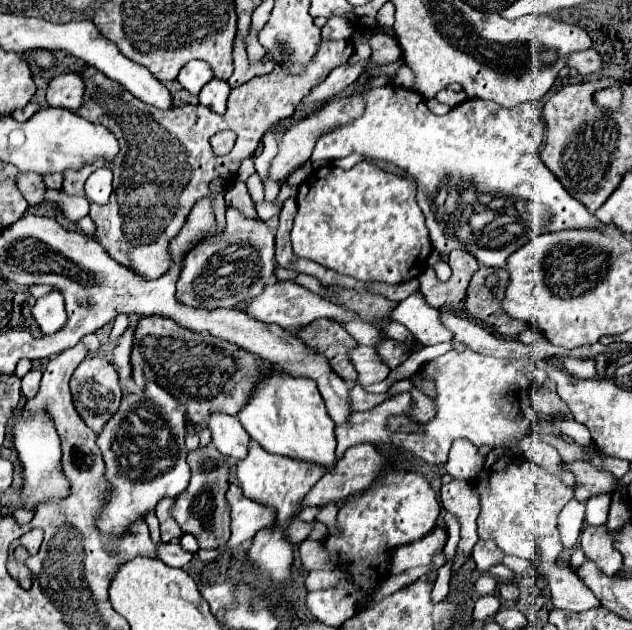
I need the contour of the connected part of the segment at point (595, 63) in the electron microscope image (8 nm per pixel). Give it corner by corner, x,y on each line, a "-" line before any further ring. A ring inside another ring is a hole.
589,48
589,50
585,50
585,52
569,54
567,66
569,66
569,68
577,68
579,74
583,74
583,76
589,76
589,74
601,72
607,64
605,64
605,60
601,58
601,54
599,54
595,48

